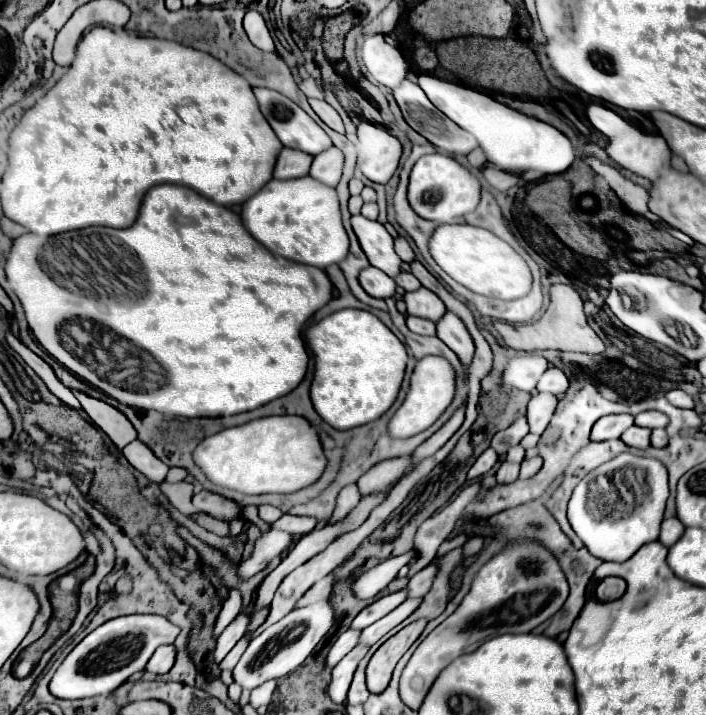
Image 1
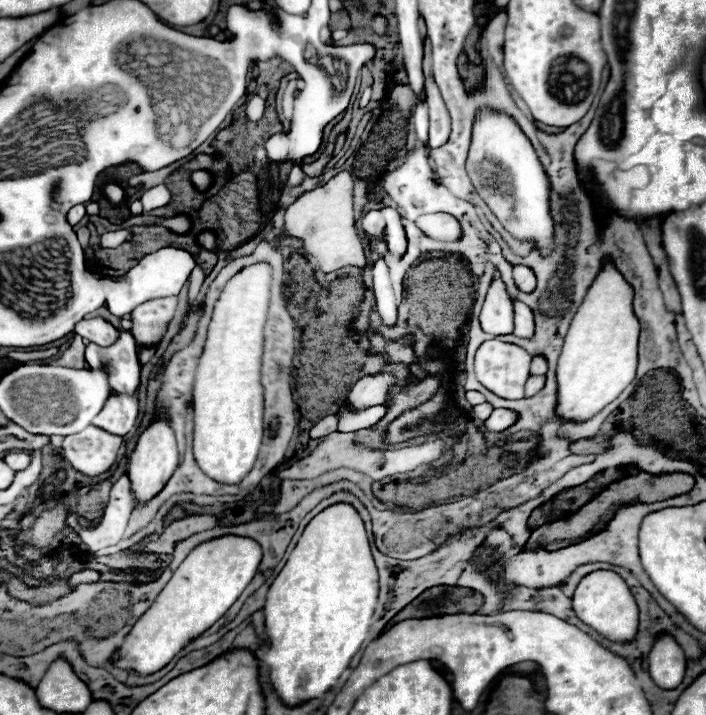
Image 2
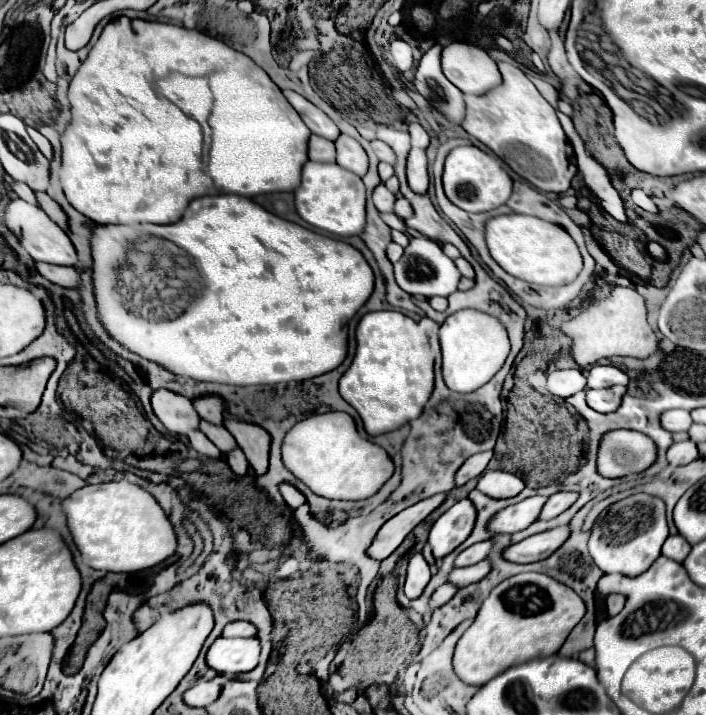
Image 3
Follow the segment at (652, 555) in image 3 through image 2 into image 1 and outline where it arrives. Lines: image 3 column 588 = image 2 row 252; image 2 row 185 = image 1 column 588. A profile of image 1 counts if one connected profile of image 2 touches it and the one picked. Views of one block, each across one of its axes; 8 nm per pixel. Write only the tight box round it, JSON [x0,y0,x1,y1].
[568,452,668,562]

